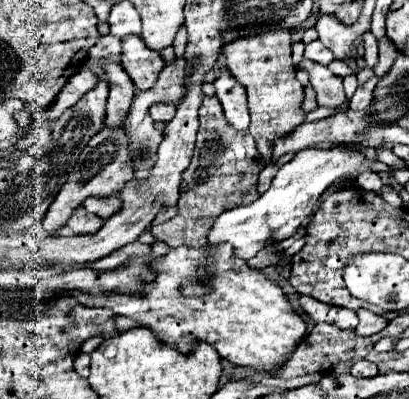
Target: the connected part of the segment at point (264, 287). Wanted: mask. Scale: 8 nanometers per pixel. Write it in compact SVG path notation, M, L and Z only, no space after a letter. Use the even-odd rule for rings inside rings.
M232 244L198 250L180 246L170 250L166 256L156 258L152 262L152 270L158 272L158 278L144 286L144 296L118 294L102 300L92 300L92 296L82 292L72 292L72 296L84 306L110 308L120 316L142 322L178 352L188 354L194 350L194 344L206 342L234 366L252 368L256 372L278 372L308 336L306 322L294 312L284 290L262 272L250 268L246 260L236 258ZM204 270L208 272L212 292L204 298L180 296L180 284L202 276Z

